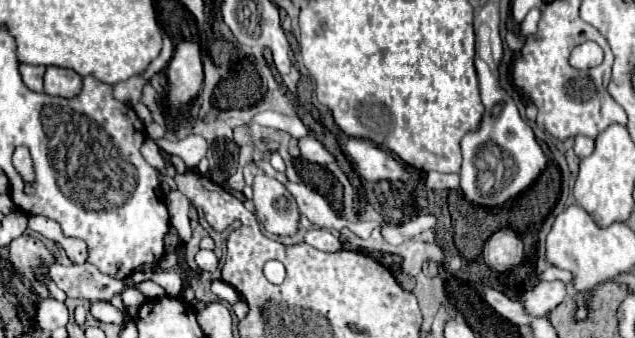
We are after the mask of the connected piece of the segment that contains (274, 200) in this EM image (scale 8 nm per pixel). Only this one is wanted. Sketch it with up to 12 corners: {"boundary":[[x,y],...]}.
{"boundary":[[259,174],[253,204],[267,232],[293,236],[299,208],[275,178]]}

